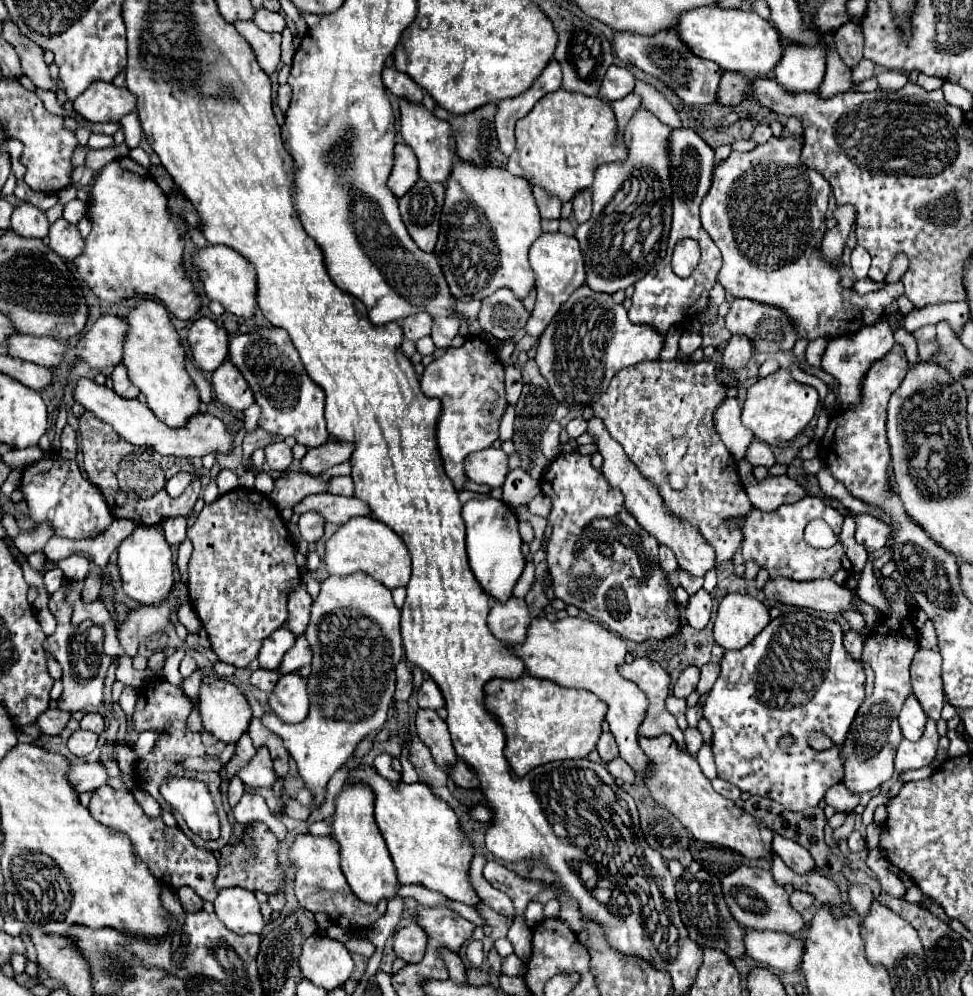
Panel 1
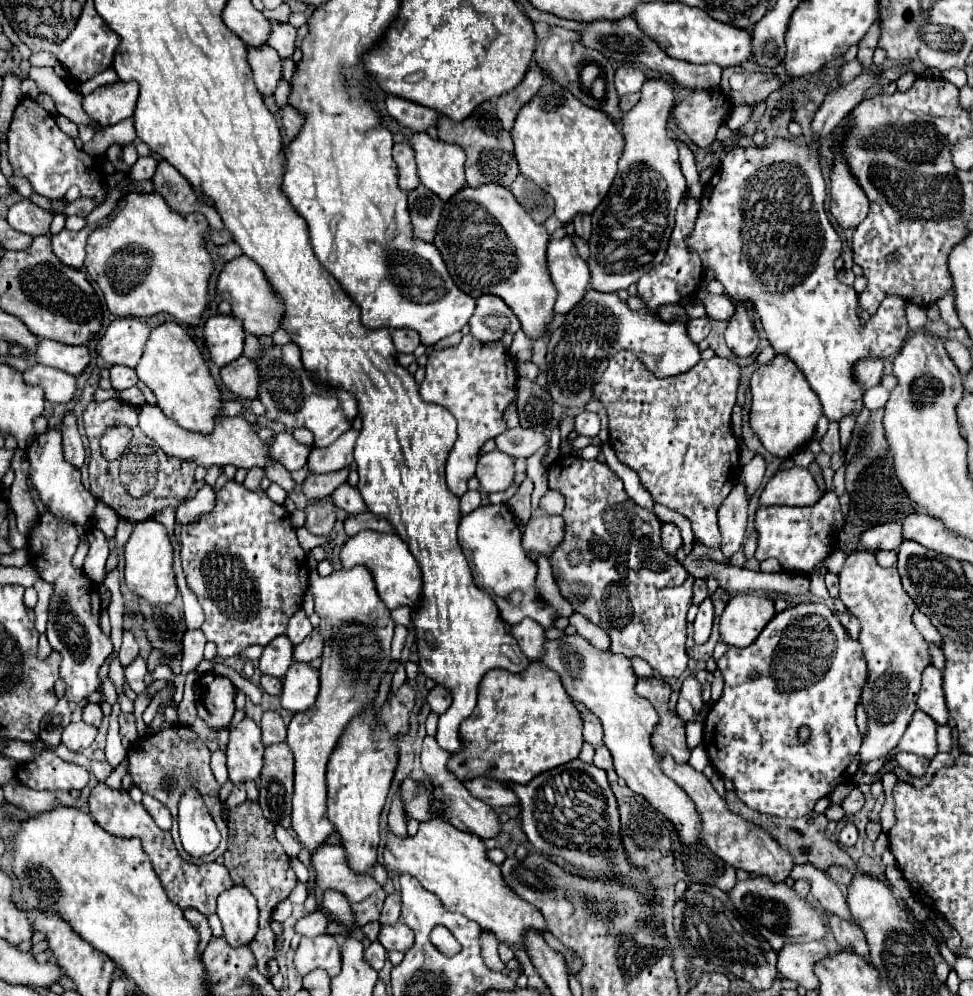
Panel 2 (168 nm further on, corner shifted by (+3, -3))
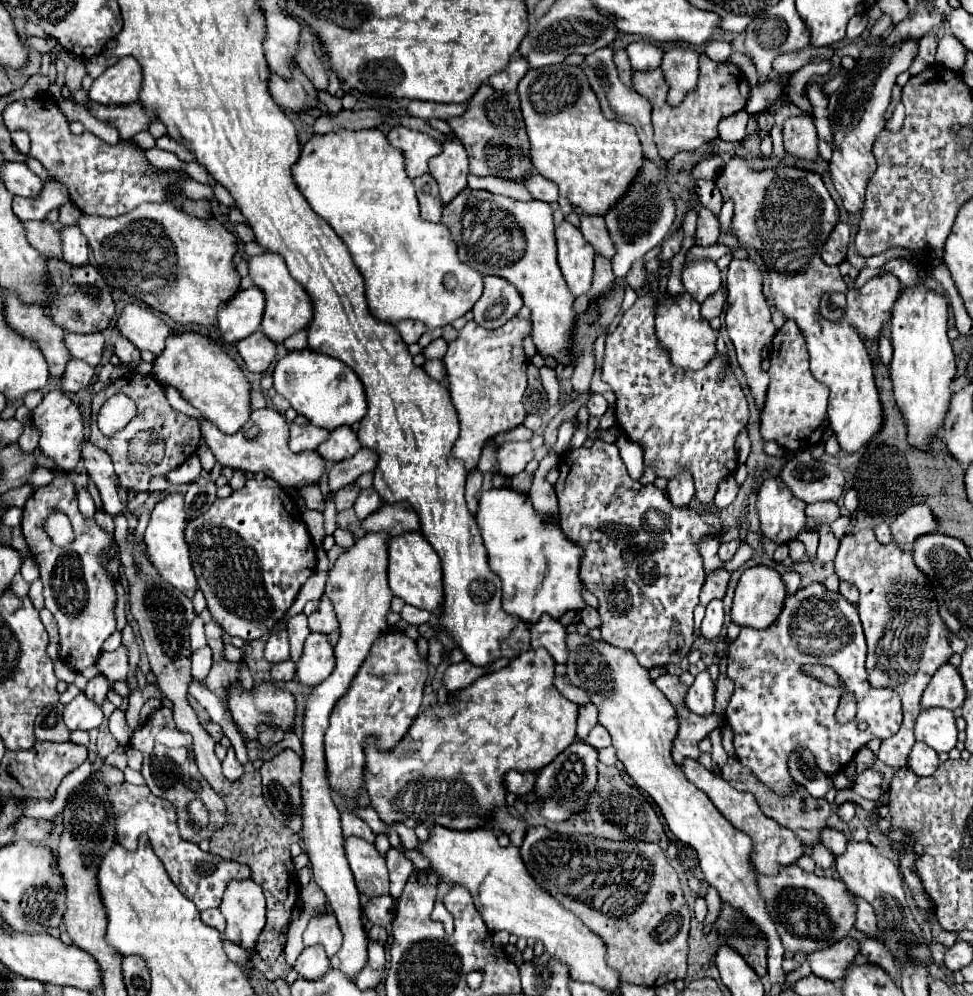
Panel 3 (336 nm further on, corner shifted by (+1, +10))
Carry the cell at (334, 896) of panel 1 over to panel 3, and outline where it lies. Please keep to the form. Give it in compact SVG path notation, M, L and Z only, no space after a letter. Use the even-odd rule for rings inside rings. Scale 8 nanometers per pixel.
M347 837L345 855L355 875L359 893L367 897L389 895L389 873L385 855L381 855L373 843L367 843L359 837Z

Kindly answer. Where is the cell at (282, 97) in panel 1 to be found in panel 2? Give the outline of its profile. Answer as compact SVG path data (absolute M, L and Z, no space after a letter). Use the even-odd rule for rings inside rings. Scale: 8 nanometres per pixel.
M281 106L279 108L279 116L281 116L281 124L285 128L287 138L295 138L297 132L299 132L299 128L301 128L301 122L303 122L301 116L299 116L299 112L293 110L291 106Z

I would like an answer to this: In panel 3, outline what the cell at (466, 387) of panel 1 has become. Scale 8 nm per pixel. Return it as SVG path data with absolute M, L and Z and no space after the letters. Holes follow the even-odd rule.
M513 317L503 327L489 331L475 321L459 331L459 339L449 343L443 357L449 375L449 393L459 415L461 435L453 447L453 455L473 471L479 463L485 443L501 431L519 427L527 415L523 407L523 393L527 389L527 357L523 353L523 339L531 335L531 319Z

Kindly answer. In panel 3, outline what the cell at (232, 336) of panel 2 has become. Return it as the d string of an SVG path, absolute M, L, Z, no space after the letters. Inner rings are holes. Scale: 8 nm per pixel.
M259 287L239 291L227 305L219 309L219 331L223 341L237 343L249 337L259 325L265 311L265 295Z

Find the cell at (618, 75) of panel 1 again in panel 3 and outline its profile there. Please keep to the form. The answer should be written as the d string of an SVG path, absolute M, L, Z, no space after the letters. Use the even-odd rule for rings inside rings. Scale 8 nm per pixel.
M637 41L627 45L627 53L633 71L653 71L661 65L663 59L663 51L649 41Z

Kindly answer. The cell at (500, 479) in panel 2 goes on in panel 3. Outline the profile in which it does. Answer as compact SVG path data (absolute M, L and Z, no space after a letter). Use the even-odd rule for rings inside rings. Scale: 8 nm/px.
M529 441L505 443L497 451L497 459L499 459L499 473L513 477L513 475L525 471L527 463L533 459L533 447Z

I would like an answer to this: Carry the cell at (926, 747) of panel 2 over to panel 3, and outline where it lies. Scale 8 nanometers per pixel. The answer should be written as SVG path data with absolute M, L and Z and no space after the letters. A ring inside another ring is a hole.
M927 709L927 711L923 711L915 721L915 739L927 743L937 753L943 753L943 751L949 753L957 743L957 725L955 725L953 711L949 711L949 709Z

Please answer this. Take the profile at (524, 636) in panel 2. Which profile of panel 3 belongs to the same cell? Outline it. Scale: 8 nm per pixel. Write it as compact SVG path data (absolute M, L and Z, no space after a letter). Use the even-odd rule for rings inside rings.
M543 615L539 623L531 627L531 647L545 647L555 663L567 663L567 643L565 643L567 631L565 627L557 621L551 619L549 615Z

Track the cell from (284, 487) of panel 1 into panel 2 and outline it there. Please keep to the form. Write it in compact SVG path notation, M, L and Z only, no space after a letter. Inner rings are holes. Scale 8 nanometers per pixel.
M347 468L327 474L309 474L303 482L303 494L309 500L323 500L329 498L331 492L347 480Z

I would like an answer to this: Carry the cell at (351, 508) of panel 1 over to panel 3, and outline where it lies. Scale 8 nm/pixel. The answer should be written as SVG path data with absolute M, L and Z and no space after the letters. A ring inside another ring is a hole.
M383 503L379 511L361 521L365 531L387 531L391 535L403 535L409 531L419 531L419 515L409 503Z

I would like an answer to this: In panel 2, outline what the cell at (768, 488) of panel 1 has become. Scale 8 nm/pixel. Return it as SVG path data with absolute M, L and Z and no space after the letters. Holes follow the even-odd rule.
M807 468L779 470L759 496L759 506L811 506L823 492Z

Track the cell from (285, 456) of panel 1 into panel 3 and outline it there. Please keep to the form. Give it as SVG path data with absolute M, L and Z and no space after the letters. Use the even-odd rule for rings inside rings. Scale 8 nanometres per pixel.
M291 423L291 441L289 441L289 445L295 453L307 451L307 449L317 449L325 439L329 439L329 431L325 431L321 427L315 427L311 423L307 423L307 425Z

